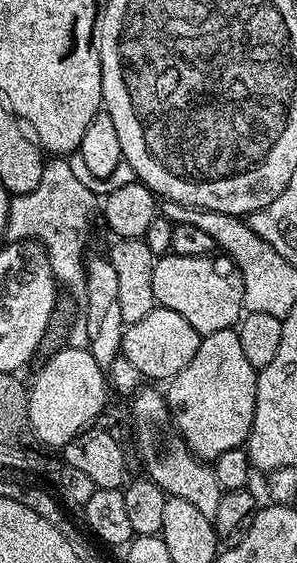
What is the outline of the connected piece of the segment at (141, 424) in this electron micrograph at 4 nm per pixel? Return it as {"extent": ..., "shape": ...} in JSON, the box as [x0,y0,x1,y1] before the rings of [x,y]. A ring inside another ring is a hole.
{"extent":[130,386,225,517],"shape":[[[143,386],[130,397],[131,424],[135,427],[135,440],[139,443],[139,456],[143,459],[146,479],[152,480],[158,488],[166,490],[177,498],[185,498],[201,514],[213,517],[217,514],[217,506],[225,489],[217,482],[214,467],[208,461],[200,460],[193,455],[183,435],[175,429],[175,421],[171,419],[171,411],[167,408],[167,397],[155,386]]]}

